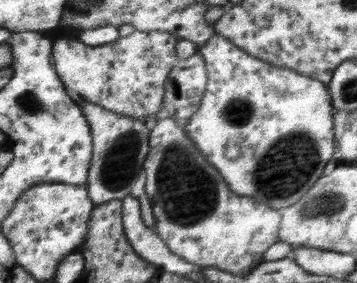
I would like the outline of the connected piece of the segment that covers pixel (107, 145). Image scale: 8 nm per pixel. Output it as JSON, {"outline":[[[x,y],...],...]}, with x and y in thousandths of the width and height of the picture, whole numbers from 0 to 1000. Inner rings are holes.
{"outline":[[[221,357],[218,367],[261,477],[261,544],[255,544],[255,587],[249,587],[241,643],[249,693],[269,728],[322,707],[339,710],[364,693],[373,636],[406,590],[409,551],[420,537],[409,428],[361,417],[350,403],[322,403],[311,389],[294,389],[241,357]]]}

